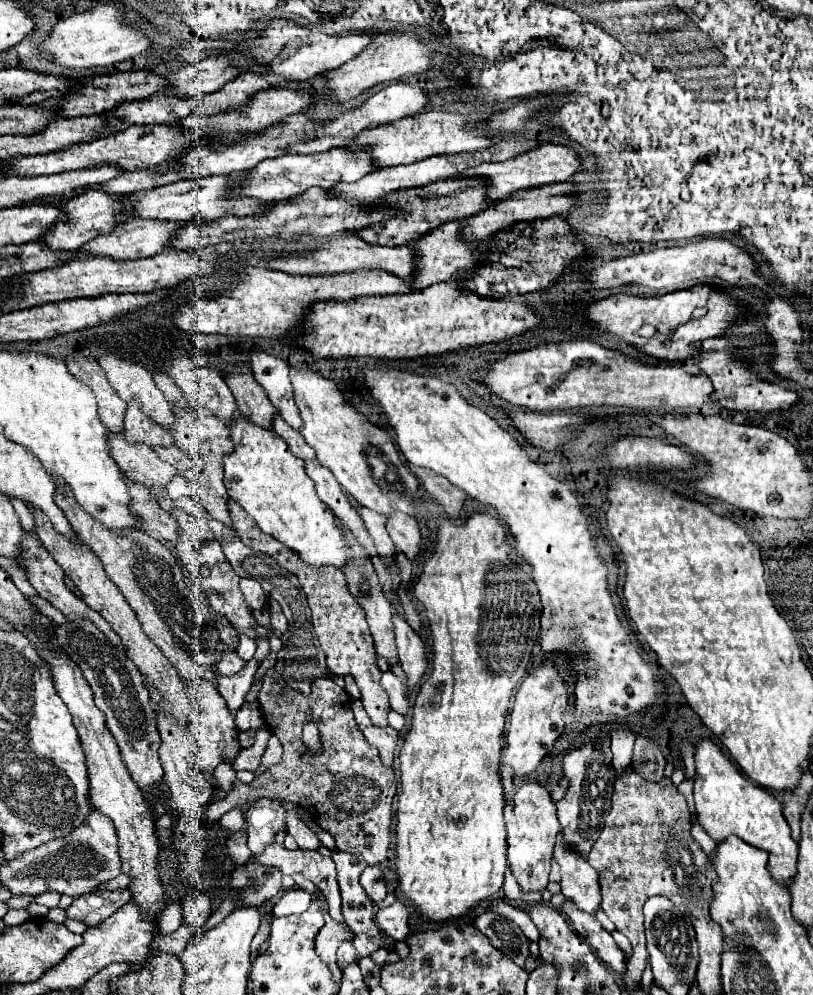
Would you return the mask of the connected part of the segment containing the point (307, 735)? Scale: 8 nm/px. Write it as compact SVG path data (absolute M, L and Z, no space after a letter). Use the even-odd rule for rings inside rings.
M307 723L307 725L305 725L303 739L305 739L305 745L307 745L309 749L313 749L315 753L319 751L321 743L319 743L319 731L317 731L317 723Z

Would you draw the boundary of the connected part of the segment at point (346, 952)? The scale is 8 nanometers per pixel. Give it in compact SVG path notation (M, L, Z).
M343 941L341 947L337 949L337 965L339 969L343 969L349 963L355 963L355 947L351 941Z

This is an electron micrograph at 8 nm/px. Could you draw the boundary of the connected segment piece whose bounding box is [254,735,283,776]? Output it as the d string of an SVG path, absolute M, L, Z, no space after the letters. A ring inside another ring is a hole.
M277 737L269 738L267 749L261 759L259 768L254 772L256 776L263 774L270 767L278 764L282 760L283 749Z

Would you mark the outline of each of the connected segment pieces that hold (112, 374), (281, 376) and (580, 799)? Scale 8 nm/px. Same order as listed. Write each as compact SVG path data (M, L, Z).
M101 359L99 363L115 389L115 393L123 401L139 403L141 411L157 425L169 429L175 421L175 413L171 413L171 405L165 401L163 393L153 383L153 377L143 369L123 359Z
M255 351L251 353L251 367L255 381L259 381L259 385L267 391L267 397L271 405L277 409L277 413L295 431L301 431L301 417L293 401L293 387L289 381L287 363L263 351Z
M603 739L601 747L581 747L579 751L571 751L563 761L563 775L569 779L569 791L557 803L557 819L561 825L563 841L581 857L587 857L591 845L597 841L597 835L603 831L605 815L611 807L611 791L617 775L611 765L611 749L609 739Z

